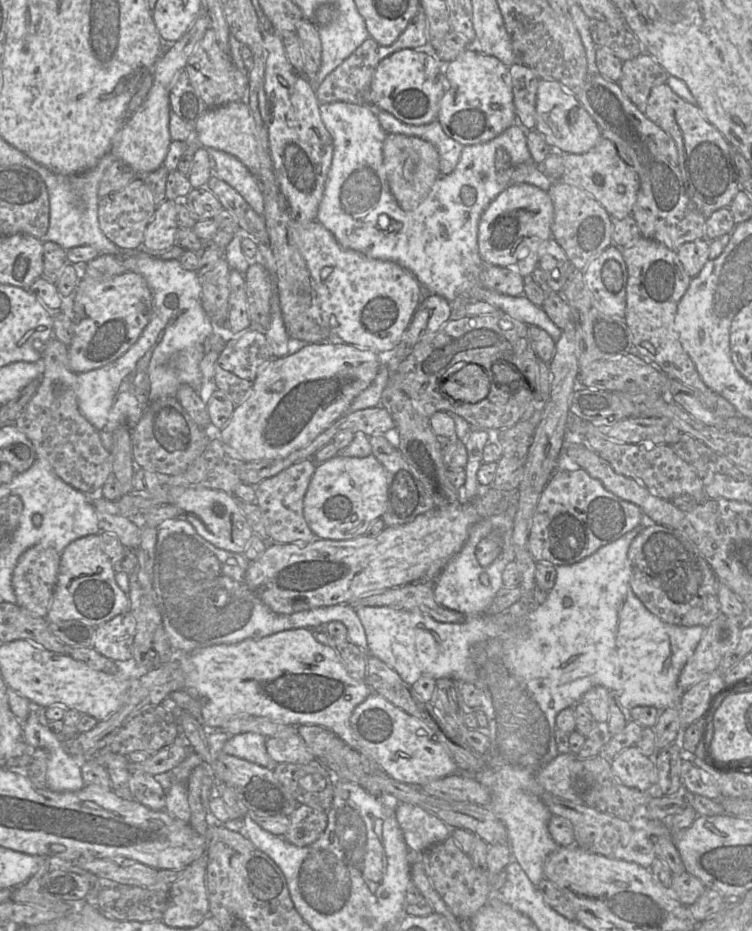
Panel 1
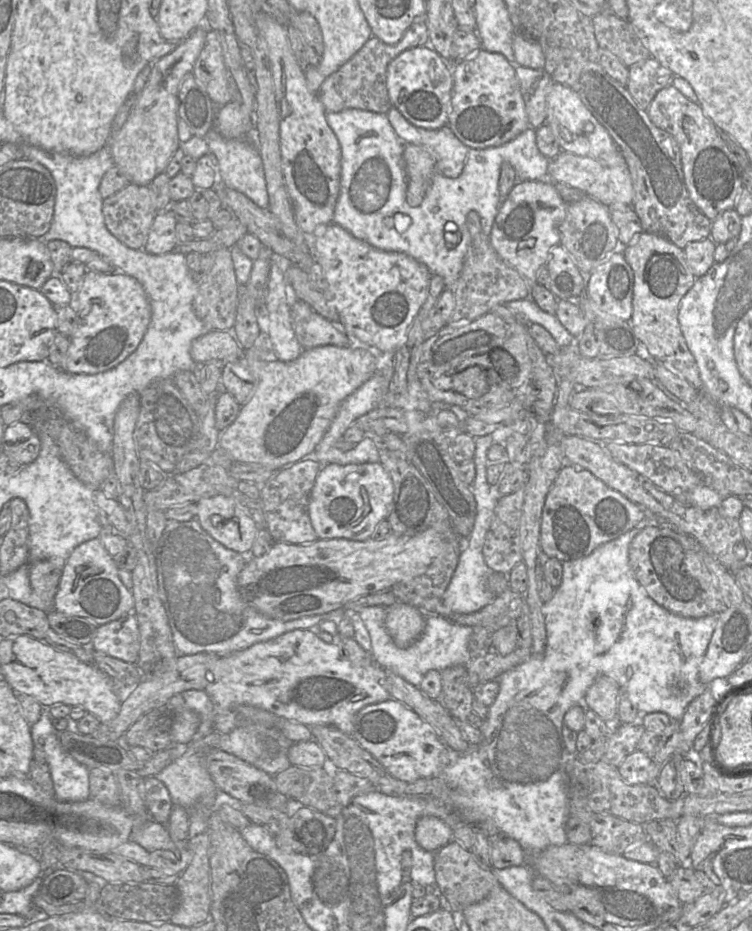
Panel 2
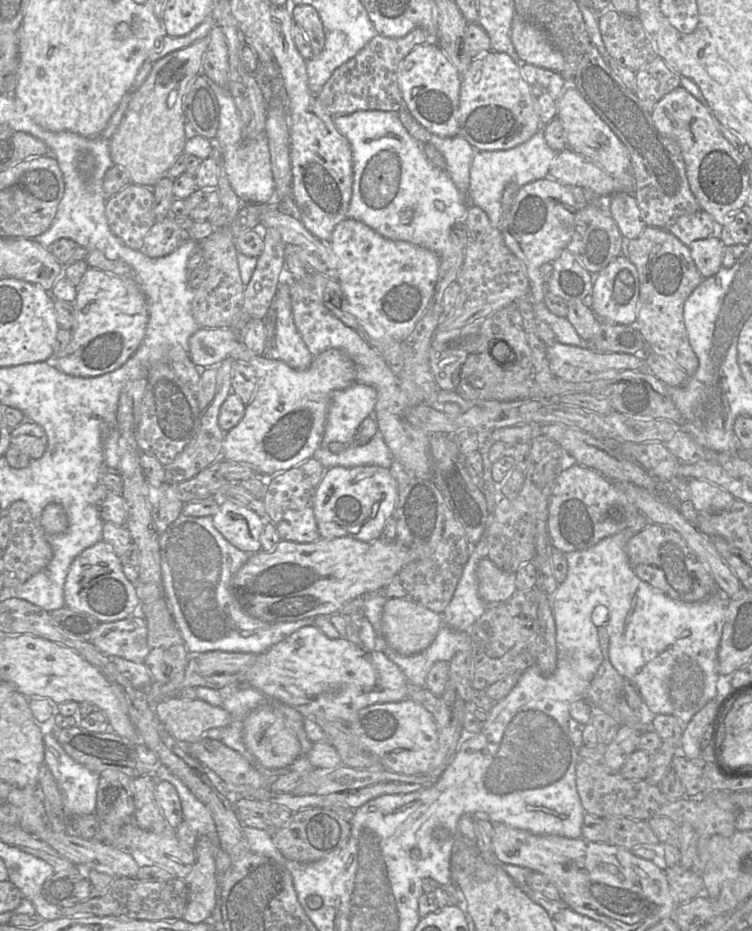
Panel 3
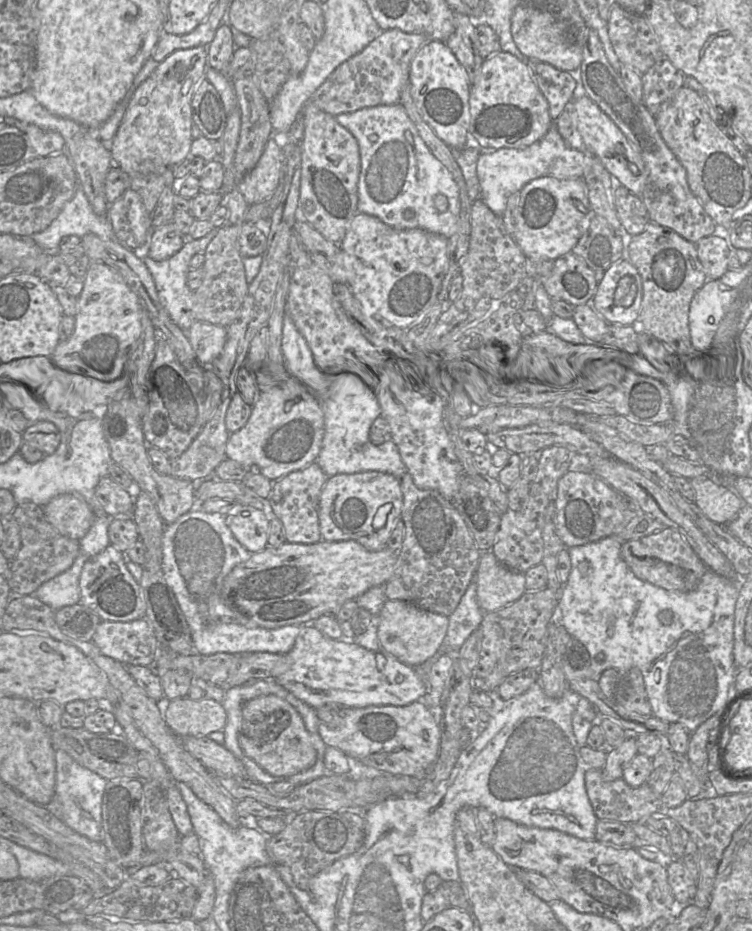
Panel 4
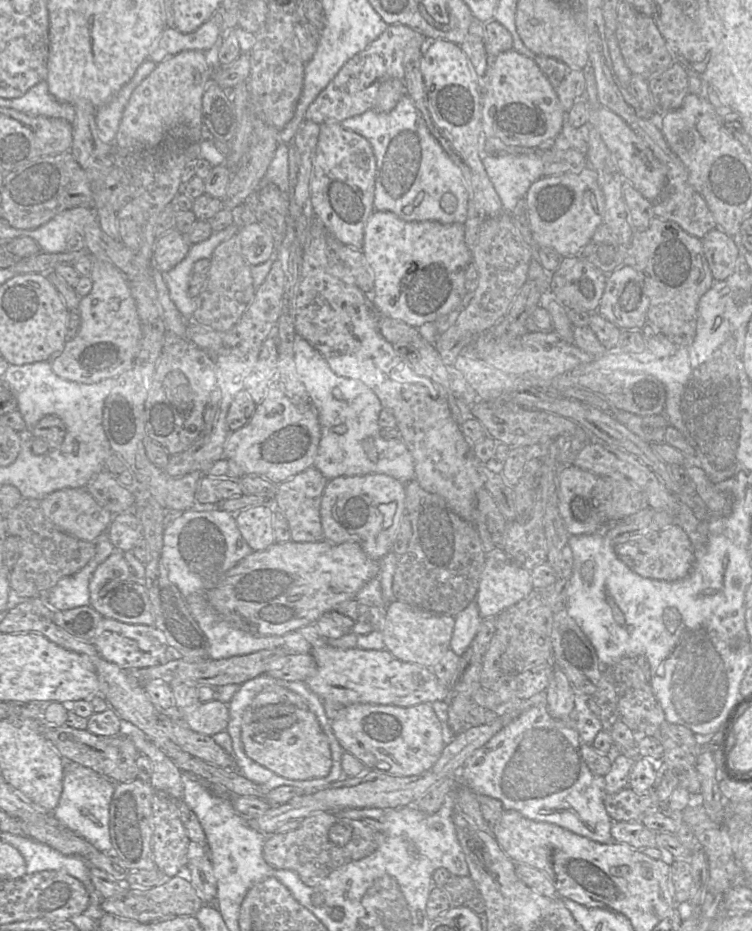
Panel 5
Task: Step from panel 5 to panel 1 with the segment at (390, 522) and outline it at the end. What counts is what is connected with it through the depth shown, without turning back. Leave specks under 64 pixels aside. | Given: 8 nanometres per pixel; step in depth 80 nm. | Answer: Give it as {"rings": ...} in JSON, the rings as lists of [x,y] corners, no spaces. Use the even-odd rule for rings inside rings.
{"rings":[[[373,455],[367,457],[336,456],[316,465],[304,496],[303,513],[315,538],[347,540],[366,534],[370,524],[383,515],[388,500],[388,475]]]}

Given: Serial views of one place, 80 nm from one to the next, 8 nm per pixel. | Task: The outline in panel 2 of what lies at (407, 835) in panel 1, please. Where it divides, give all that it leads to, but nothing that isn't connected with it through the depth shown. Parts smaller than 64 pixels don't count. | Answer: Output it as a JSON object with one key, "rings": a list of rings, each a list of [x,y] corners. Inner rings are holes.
{"rings":[[[422,816],[416,823],[415,840],[424,850],[436,852],[453,840],[453,829],[436,816]]]}

